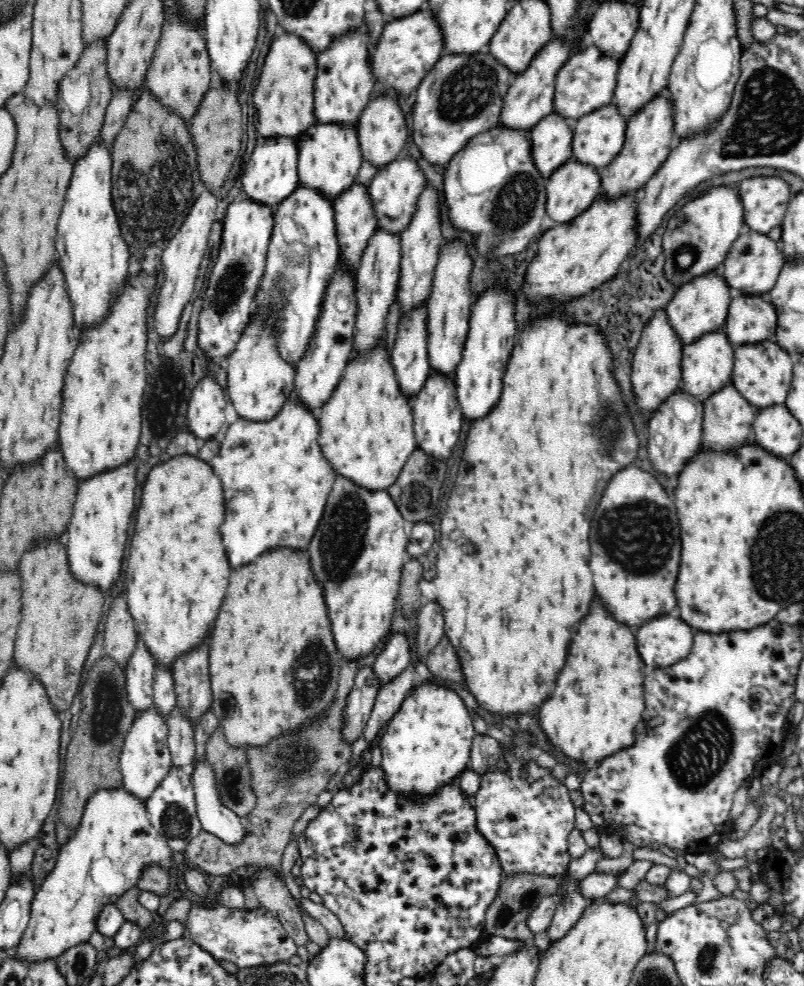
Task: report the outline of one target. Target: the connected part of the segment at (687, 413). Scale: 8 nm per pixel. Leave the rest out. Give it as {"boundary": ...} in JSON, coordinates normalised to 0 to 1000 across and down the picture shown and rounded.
{"boundary":[[[843,398],[841,402],[821,414],[820,418],[806,428],[805,463],[811,469],[813,479],[828,485],[843,485],[853,471],[868,460],[872,452],[874,432],[874,411],[861,403]]]}

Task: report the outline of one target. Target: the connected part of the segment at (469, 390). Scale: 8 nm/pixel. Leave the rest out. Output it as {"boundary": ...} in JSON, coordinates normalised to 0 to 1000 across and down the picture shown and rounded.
{"boundary":[[[617,293],[600,299],[586,315],[582,347],[571,374],[562,383],[568,411],[572,413],[575,424],[580,424],[585,432],[592,430],[592,426],[597,424],[604,424],[622,410],[627,379],[639,353],[639,339],[642,339],[642,329],[639,329],[634,299]]]}

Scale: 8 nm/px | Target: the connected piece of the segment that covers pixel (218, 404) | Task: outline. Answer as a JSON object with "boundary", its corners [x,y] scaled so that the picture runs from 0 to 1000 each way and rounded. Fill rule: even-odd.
{"boundary":[[[256,383],[251,386],[248,394],[236,402],[230,422],[230,436],[239,440],[239,443],[244,443],[244,446],[249,446],[250,450],[267,446],[269,440],[276,436],[276,432],[281,431],[281,424],[279,423],[279,414],[284,412],[281,403],[281,398],[264,383]]]}

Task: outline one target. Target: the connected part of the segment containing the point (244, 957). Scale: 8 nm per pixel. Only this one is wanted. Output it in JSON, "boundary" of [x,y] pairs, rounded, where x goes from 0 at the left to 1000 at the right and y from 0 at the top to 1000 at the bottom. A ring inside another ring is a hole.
{"boundary":[[[274,917],[259,922],[239,919],[233,942],[254,963],[270,974],[284,974],[297,982],[357,976],[369,969],[371,959],[358,949],[352,937],[328,919],[320,922],[290,922]]]}

